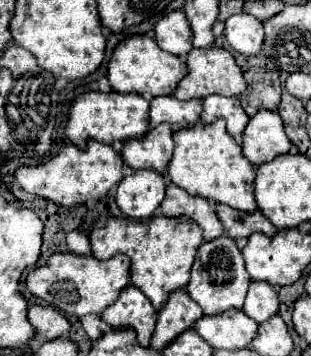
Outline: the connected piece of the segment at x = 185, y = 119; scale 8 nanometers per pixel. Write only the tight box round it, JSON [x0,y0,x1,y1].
[150,95,202,129]

